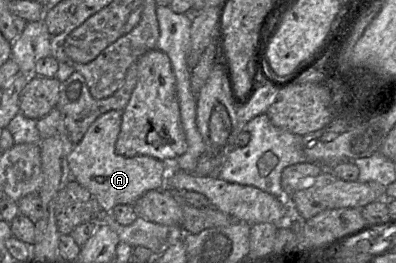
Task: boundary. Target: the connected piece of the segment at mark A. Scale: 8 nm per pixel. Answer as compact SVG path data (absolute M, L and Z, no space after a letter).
M111 110L99 116L88 128L83 139L75 144L68 156L72 180L86 188L97 199L103 214L117 205L133 205L150 190L166 186L171 164L149 156L124 157L116 152L122 111Z

